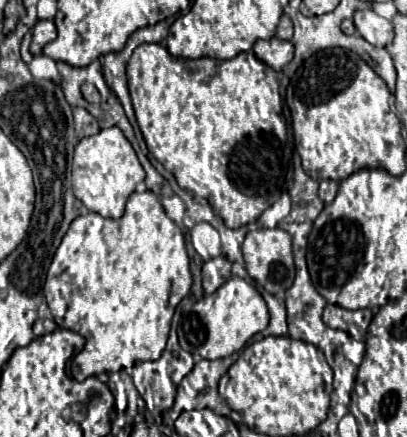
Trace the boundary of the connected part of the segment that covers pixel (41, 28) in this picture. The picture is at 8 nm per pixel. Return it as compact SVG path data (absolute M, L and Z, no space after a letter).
M38 21L34 25L30 53L32 55L40 55L42 49L44 49L44 45L52 43L54 39L56 39L56 25L54 25L54 21Z

